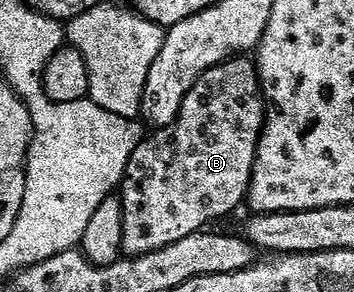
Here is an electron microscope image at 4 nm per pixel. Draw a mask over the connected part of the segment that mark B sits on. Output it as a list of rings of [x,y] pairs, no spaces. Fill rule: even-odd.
[[[233,57],[217,67],[211,67],[186,93],[178,117],[170,125],[153,130],[134,149],[130,165],[126,165],[124,181],[118,188],[120,203],[116,197],[110,197],[98,205],[94,217],[86,225],[78,247],[84,256],[99,267],[110,265],[123,255],[145,255],[182,237],[197,234],[215,219],[224,219],[231,211],[236,211],[247,200],[248,186],[254,173],[254,161],[258,151],[260,133],[264,128],[266,104],[264,93],[260,89],[260,71],[255,62],[248,57]]]

